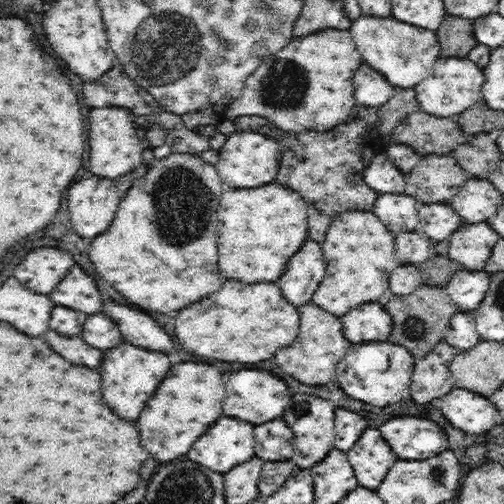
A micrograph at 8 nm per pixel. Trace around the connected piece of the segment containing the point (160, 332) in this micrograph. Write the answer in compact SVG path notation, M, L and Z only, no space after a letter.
M112 300L104 302L102 312L118 324L122 336L130 344L144 346L148 350L158 350L158 352L174 350L170 336L164 332L164 328L152 316L136 312L128 306L122 306L122 304L112 302Z

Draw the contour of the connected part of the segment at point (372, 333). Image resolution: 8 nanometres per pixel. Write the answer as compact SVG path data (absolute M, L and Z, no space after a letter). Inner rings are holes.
M360 304L341 317L344 336L350 342L388 341L393 328L390 313L382 304Z

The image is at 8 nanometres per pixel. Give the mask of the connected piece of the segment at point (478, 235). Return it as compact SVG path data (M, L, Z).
M487 221L479 223L463 222L449 238L448 256L454 265L468 270L485 270L489 256L499 239Z

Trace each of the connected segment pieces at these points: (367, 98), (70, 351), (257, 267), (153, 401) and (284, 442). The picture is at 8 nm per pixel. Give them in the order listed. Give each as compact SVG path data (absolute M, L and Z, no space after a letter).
M363 60L359 67L354 76L356 105L364 104L379 109L393 95L393 86L366 61Z
M48 329L46 332L46 342L50 344L50 348L58 354L62 354L68 362L72 364L84 364L88 368L98 368L100 360L102 360L102 350L88 346L80 336L58 336L58 332L54 329Z
M269 182L266 186L262 185L260 188L240 188L240 190L230 190L230 192L224 192L222 198L220 198L220 208L218 208L218 220L220 220L220 228L218 228L218 264L220 264L220 270L226 278L236 278L236 280L242 280L242 282L248 282L248 284L254 284L254 282L274 282L280 278L280 274L284 272L284 264L290 262L290 258L302 248L302 244L306 242L308 238L308 212L306 212L306 204L302 200L302 196L298 196L298 192L290 190L290 188L284 188L282 184L276 184L276 182Z
M180 362L172 366L166 374L166 380L162 380L154 396L148 400L144 412L136 420L142 448L154 454L160 462L186 455L200 434L222 416L224 396L222 374L216 366L208 366L204 362Z
M270 420L255 425L255 455L263 461L291 460L294 448L294 433L284 420Z

